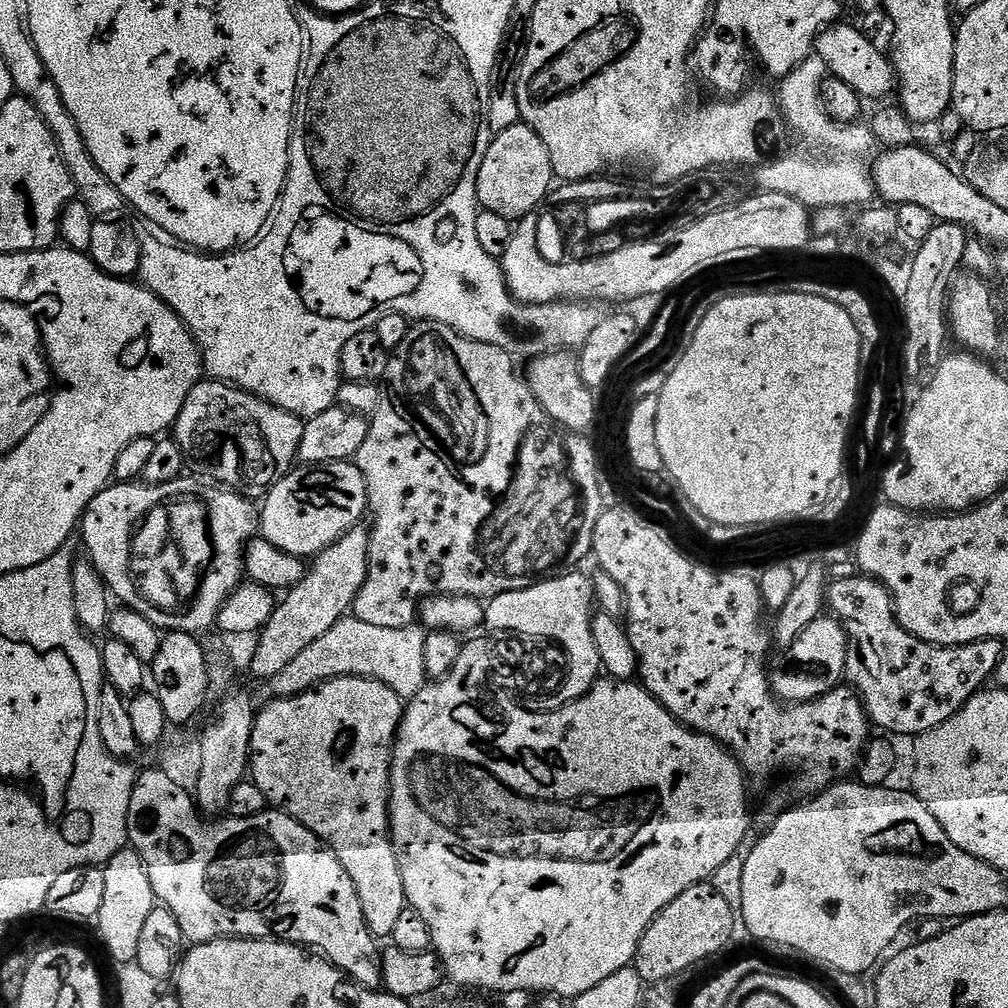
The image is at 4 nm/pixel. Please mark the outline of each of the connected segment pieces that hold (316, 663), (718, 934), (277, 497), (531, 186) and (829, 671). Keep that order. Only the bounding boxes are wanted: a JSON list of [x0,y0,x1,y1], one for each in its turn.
[[270,614,429,702],[634,883,738,986],[259,462,368,558],[476,122,554,222],[770,614,848,704]]

